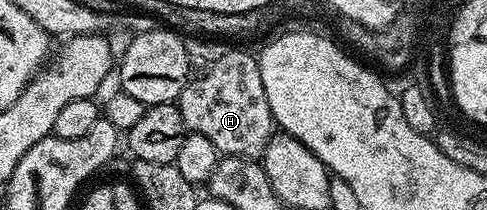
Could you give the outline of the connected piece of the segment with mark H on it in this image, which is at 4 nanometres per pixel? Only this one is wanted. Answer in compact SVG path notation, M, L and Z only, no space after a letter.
M226 52L210 64L210 69L203 76L195 75L186 81L184 90L177 98L177 106L184 118L187 129L204 134L212 146L222 156L241 156L258 158L268 146L271 136L275 135L274 115L268 106L268 94L264 94L264 78L260 78L260 66L257 55L249 56L246 52Z

